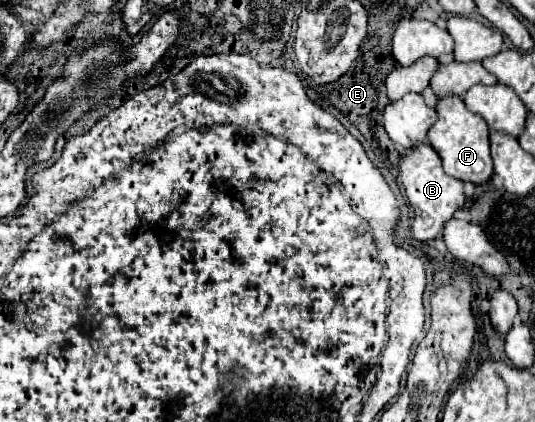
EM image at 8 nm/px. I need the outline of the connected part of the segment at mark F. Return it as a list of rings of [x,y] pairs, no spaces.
[[[458,96],[438,100],[436,112],[438,120],[428,130],[428,142],[442,158],[444,172],[448,172],[448,176],[454,176],[462,182],[472,182],[476,186],[486,184],[494,174],[490,158],[490,130],[486,122],[478,114],[468,112],[462,98]]]

